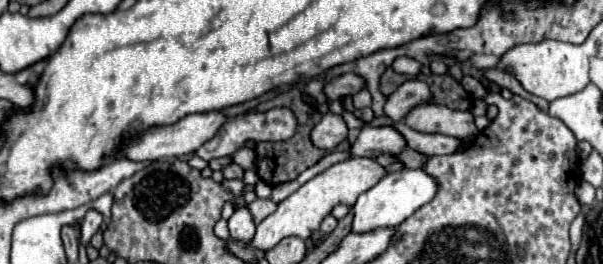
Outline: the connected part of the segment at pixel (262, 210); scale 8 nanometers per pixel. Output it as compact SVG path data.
M255 199L253 203L249 203L247 205L247 209L249 209L249 213L251 213L251 217L253 217L253 221L255 221L255 225L259 225L267 215L271 215L273 211L275 211L275 203L271 201L271 199Z

